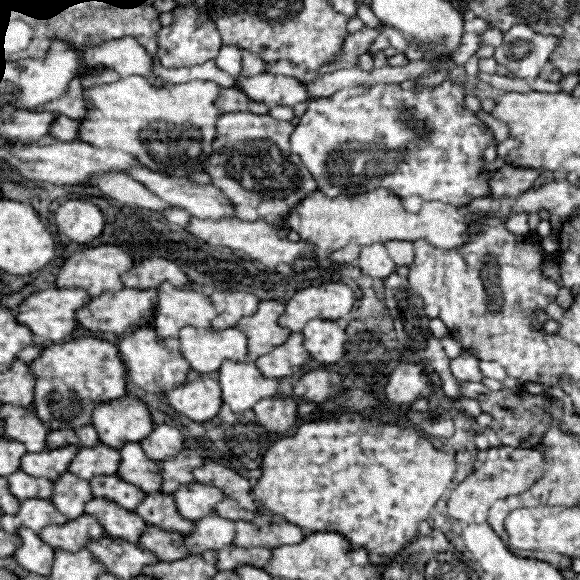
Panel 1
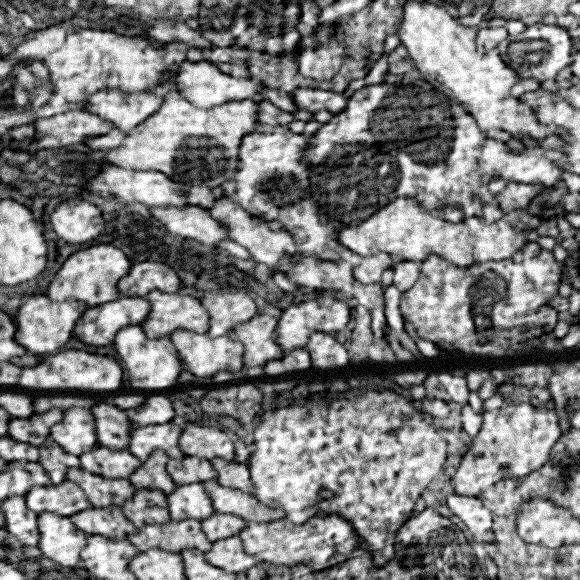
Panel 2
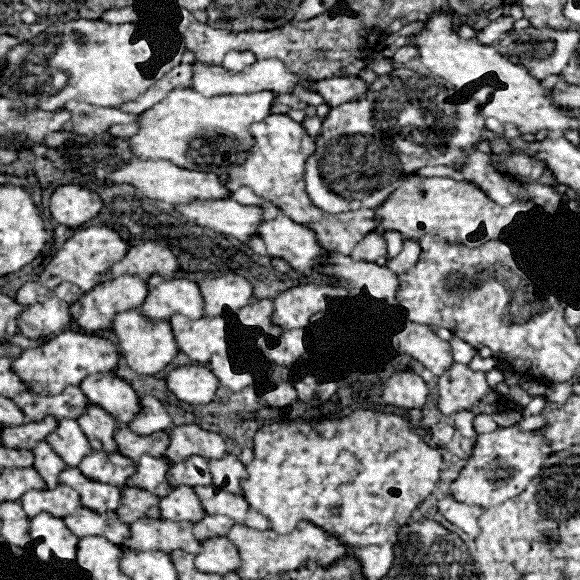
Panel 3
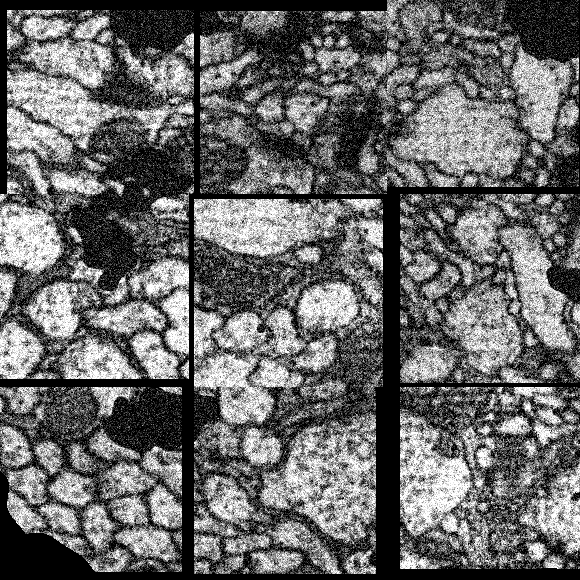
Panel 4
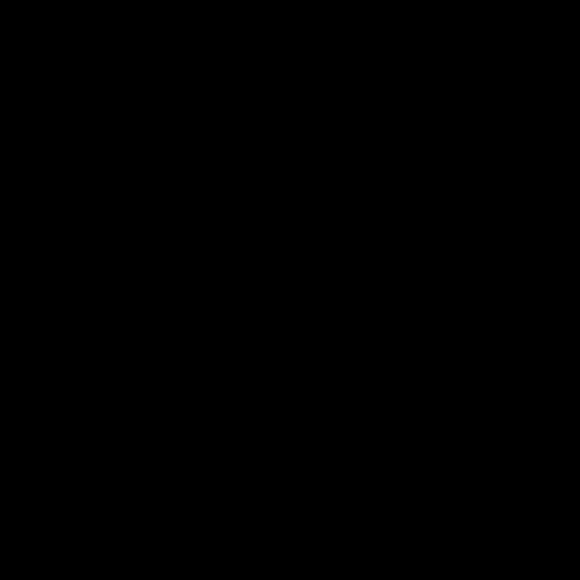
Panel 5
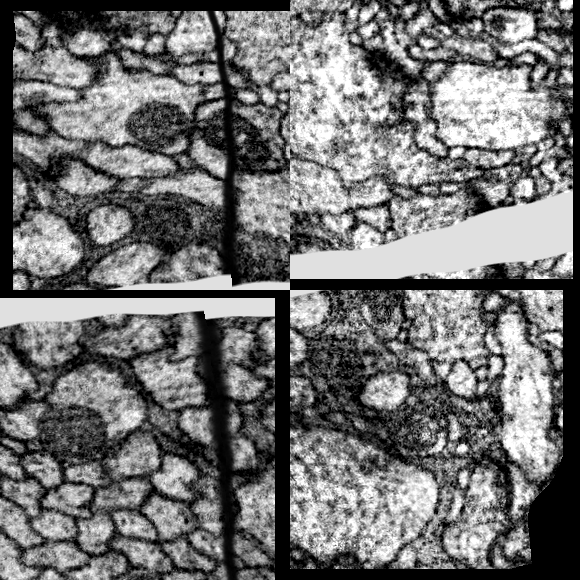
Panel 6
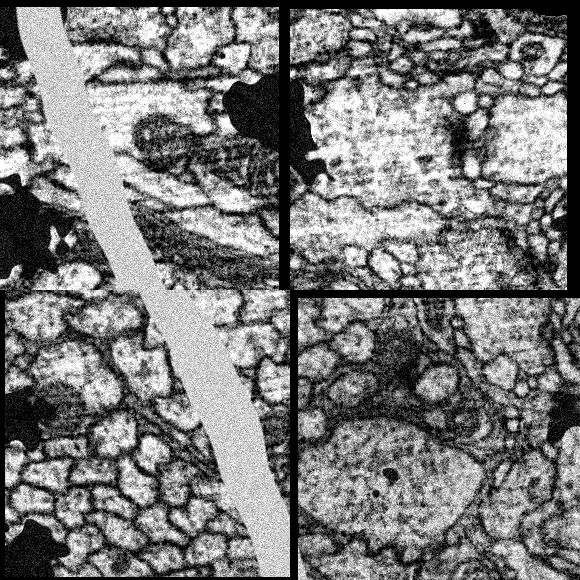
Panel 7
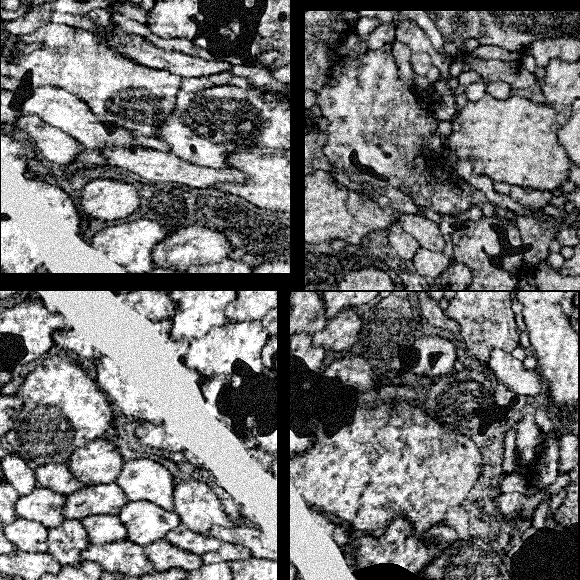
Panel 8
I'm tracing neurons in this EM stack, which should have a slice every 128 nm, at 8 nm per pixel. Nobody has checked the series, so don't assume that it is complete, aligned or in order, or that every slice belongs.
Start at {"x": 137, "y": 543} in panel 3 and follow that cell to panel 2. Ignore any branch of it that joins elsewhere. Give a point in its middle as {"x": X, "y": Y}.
{"x": 185, "y": 534}

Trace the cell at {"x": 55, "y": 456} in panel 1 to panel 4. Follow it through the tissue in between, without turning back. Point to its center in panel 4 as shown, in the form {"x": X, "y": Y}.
{"x": 77, "y": 490}

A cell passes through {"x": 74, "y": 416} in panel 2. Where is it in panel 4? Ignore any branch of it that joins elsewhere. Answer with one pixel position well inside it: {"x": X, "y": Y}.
{"x": 125, "y": 478}

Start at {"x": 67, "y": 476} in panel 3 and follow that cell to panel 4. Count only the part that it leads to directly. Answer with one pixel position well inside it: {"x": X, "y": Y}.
{"x": 152, "y": 541}

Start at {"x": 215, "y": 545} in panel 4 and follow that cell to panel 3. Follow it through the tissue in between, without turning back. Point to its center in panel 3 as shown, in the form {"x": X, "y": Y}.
{"x": 150, "y": 477}

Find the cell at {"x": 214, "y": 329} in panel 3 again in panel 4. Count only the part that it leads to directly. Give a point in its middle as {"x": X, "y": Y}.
{"x": 224, "y": 374}

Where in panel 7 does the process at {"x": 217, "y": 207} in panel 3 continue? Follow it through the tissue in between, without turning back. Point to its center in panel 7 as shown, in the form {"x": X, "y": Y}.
{"x": 41, "y": 193}

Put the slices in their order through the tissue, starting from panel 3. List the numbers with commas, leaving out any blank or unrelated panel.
3, 2, 1, 7, 6, 8, 4

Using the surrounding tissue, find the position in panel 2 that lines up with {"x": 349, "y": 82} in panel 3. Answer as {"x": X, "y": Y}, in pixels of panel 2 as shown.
{"x": 349, "y": 93}

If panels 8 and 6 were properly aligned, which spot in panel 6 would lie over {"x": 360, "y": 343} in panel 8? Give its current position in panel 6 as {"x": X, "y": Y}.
{"x": 306, "y": 366}

